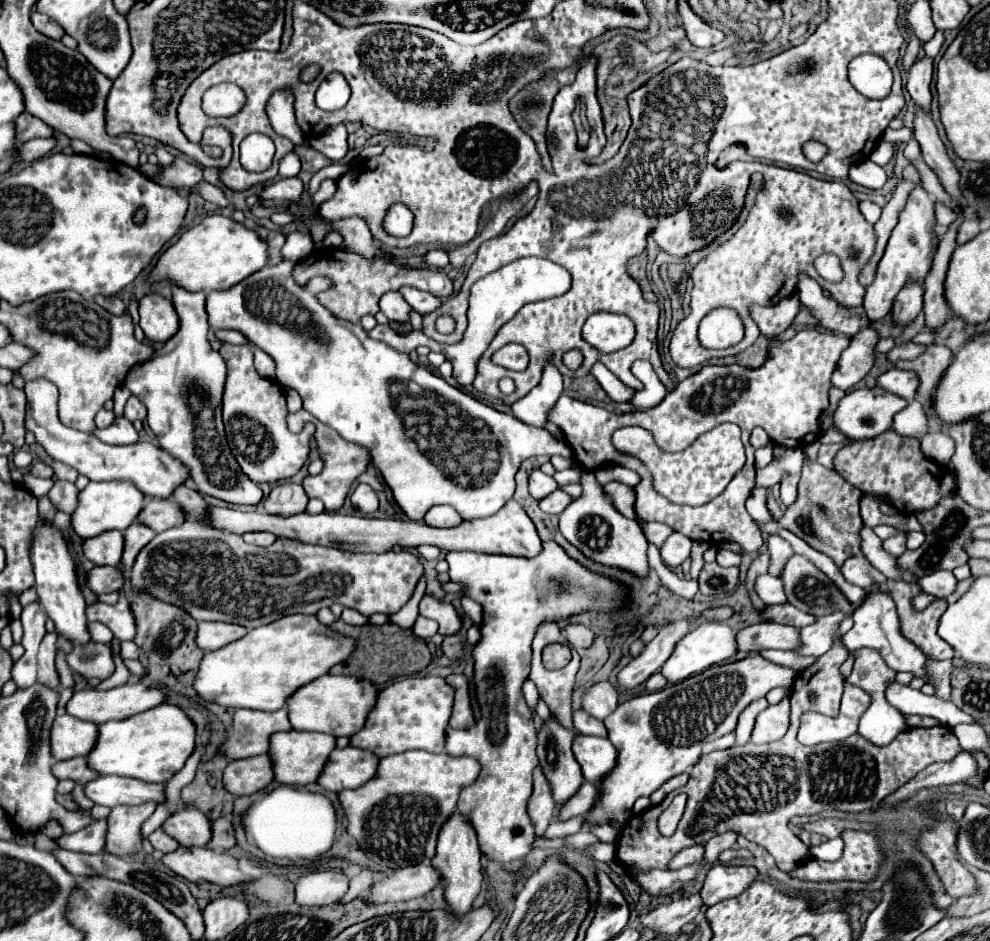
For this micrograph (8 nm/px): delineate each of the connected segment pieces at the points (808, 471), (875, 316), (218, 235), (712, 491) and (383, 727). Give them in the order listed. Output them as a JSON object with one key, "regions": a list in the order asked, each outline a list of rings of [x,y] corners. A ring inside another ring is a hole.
{"regions":[[[[812,442],[802,452],[808,458],[802,466],[800,484],[798,484],[798,500],[786,508],[780,526],[788,528],[802,540],[806,540],[814,550],[830,556],[838,566],[860,552],[860,530],[864,526],[858,510],[858,502],[862,500],[862,492],[856,486],[850,486],[836,470],[828,470],[818,464],[818,448],[820,442]]],[[[916,186],[910,192],[904,210],[898,214],[898,224],[892,230],[892,236],[890,236],[890,240],[886,244],[886,252],[884,252],[880,264],[878,264],[876,278],[866,288],[864,310],[866,310],[866,314],[868,314],[868,318],[872,322],[874,320],[882,320],[890,312],[896,294],[908,282],[920,282],[922,284],[926,280],[926,274],[930,272],[930,266],[932,266],[938,242],[940,242],[940,238],[934,232],[934,226],[936,226],[934,200],[930,198],[930,194],[922,186]]],[[[212,214],[186,230],[174,246],[162,252],[156,268],[152,270],[152,280],[168,280],[190,292],[228,290],[250,274],[262,270],[268,264],[268,258],[268,242],[254,230],[248,230],[232,218]]],[[[722,424],[701,435],[682,452],[662,452],[650,432],[644,428],[620,428],[612,434],[612,444],[618,452],[634,456],[646,464],[652,474],[652,486],[658,494],[668,498],[674,504],[702,506],[716,498],[734,478],[734,474],[744,466],[744,446],[740,442],[740,428],[734,424]]],[[[411,675],[397,679],[378,694],[376,708],[370,712],[366,726],[352,736],[352,746],[372,750],[380,758],[412,748],[442,752],[452,706],[454,688],[440,676]]]]}

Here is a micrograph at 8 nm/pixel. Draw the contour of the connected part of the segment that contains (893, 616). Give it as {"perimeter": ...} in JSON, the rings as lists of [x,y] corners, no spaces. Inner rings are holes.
{"perimeter":[[[872,586],[870,596],[854,610],[852,618],[854,618],[854,628],[842,636],[842,644],[848,652],[860,650],[860,648],[874,648],[882,654],[882,658],[892,670],[912,672],[914,676],[926,678],[926,672],[924,672],[926,656],[922,650],[918,650],[918,646],[914,646],[906,636],[902,636],[900,618],[898,618],[894,600],[886,592],[882,592],[878,586]]]}

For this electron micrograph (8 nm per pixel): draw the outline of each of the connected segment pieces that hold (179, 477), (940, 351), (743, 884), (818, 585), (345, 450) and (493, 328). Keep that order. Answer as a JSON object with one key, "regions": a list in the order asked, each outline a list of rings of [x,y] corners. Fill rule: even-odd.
{"regions":[[[[30,380],[24,386],[28,396],[28,414],[26,414],[26,430],[36,434],[36,442],[44,446],[44,450],[58,462],[64,462],[76,468],[80,474],[88,476],[90,480],[132,480],[138,490],[142,490],[150,498],[170,498],[172,492],[190,478],[190,470],[178,462],[178,458],[166,454],[160,446],[150,442],[136,442],[130,446],[110,446],[100,442],[96,436],[86,432],[78,432],[74,428],[64,426],[58,420],[58,388],[44,380]]],[[[932,342],[930,346],[926,346],[926,350],[918,358],[898,360],[896,368],[914,370],[918,374],[918,378],[920,378],[918,396],[920,396],[920,400],[926,400],[926,404],[928,404],[940,376],[950,366],[950,362],[952,362],[952,352],[946,346]]],[[[714,864],[700,890],[702,902],[706,906],[712,906],[726,898],[734,898],[742,894],[756,878],[758,878],[758,870],[754,866]]],[[[792,556],[782,572],[788,602],[812,616],[826,616],[836,610],[852,610],[844,594],[808,558]]],[[[304,409],[296,413],[290,413],[287,416],[288,428],[293,433],[301,431],[307,422],[312,422],[316,426],[316,442],[318,442],[318,448],[320,448],[320,458],[324,460],[324,470],[320,472],[320,476],[308,476],[304,480],[304,490],[306,490],[308,498],[322,500],[324,506],[326,506],[326,512],[336,512],[336,510],[342,508],[344,498],[348,496],[348,492],[352,488],[352,482],[360,474],[366,472],[366,468],[370,466],[372,458],[370,458],[370,452],[364,446],[346,442],[342,436],[336,434],[336,430],[332,430],[326,424],[322,424],[320,420],[316,420],[312,414]]],[[[522,258],[522,260],[516,260],[474,283],[469,297],[468,328],[466,328],[464,338],[458,344],[452,344],[452,346],[438,344],[418,330],[412,330],[408,336],[400,336],[390,326],[380,326],[380,324],[374,330],[370,330],[368,336],[388,344],[390,348],[394,348],[398,352],[404,352],[404,354],[410,354],[418,346],[428,346],[432,352],[444,354],[446,360],[450,360],[454,366],[452,376],[456,378],[456,382],[462,388],[466,388],[466,386],[472,386],[472,382],[476,378],[476,364],[478,364],[480,356],[486,352],[492,338],[496,336],[496,332],[530,300],[538,302],[538,300],[566,294],[566,290],[570,290],[570,282],[572,282],[570,272],[564,266],[544,260],[544,258]]]]}

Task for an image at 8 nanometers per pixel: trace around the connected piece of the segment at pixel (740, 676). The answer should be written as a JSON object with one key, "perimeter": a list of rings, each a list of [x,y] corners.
{"perimeter":[[[752,654],[740,662],[708,668],[706,672],[666,686],[664,690],[622,702],[604,720],[608,738],[618,750],[618,762],[598,784],[602,798],[598,798],[598,806],[590,810],[584,826],[592,828],[610,822],[624,826],[632,816],[632,804],[636,798],[650,796],[666,780],[686,772],[700,758],[706,738],[716,740],[732,732],[738,716],[750,702],[766,696],[768,690],[776,686],[792,686],[796,676],[798,672],[772,664],[760,654]]]}

